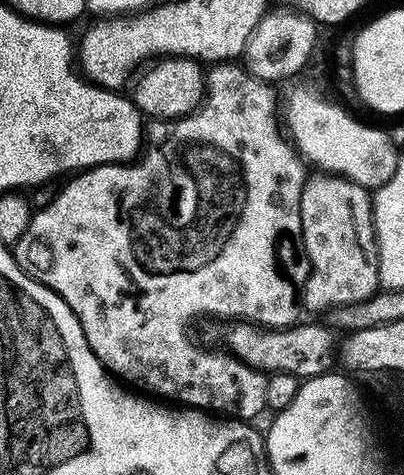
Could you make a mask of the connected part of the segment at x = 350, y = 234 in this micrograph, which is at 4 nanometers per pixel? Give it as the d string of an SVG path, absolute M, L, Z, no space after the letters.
M315 174L309 175L304 182L302 190L302 202L300 203L300 213L302 214L302 242L304 243L304 253L308 256L309 274L308 280L304 284L304 295L302 304L305 309L308 308L312 312L321 312L327 314L334 308L342 306L350 306L354 302L362 302L366 298L370 298L381 287L380 270L377 261L374 257L377 255L378 249L376 246L376 225L372 223L372 196L369 189L363 188L361 184L355 184L352 180L346 179L345 176L335 174Z

